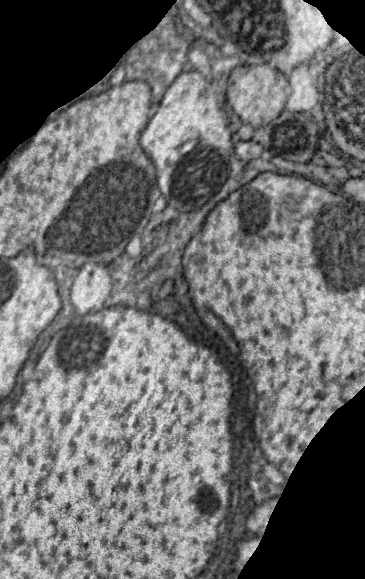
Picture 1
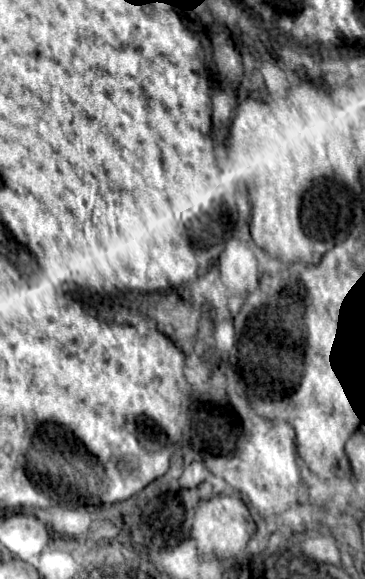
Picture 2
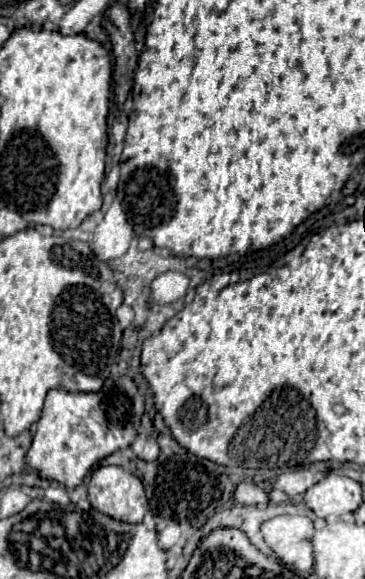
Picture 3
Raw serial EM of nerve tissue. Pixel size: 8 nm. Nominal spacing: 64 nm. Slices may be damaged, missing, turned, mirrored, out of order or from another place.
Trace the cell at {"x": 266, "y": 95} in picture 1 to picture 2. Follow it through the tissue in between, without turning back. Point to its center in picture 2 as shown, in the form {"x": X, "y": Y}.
{"x": 222, "y": 526}

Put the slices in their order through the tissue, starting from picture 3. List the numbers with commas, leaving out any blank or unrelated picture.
3, 2, 1

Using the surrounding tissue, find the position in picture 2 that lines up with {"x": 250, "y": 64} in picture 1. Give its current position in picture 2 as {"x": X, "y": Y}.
{"x": 245, "y": 548}

